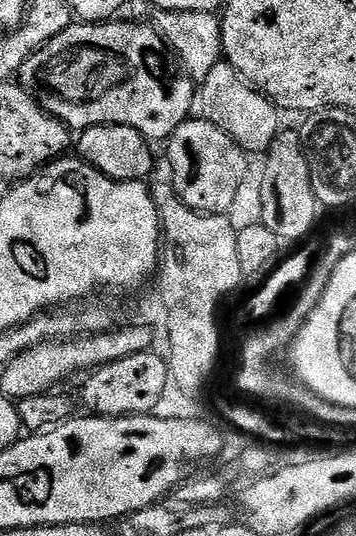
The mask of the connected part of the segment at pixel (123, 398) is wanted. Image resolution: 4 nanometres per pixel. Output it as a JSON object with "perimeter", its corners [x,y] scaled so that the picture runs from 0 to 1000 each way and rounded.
{"perimeter":[[[433,655],[368,660],[365,666],[267,687],[236,703],[228,746],[253,771],[275,776],[402,776],[433,767],[469,711],[466,666]]]}

